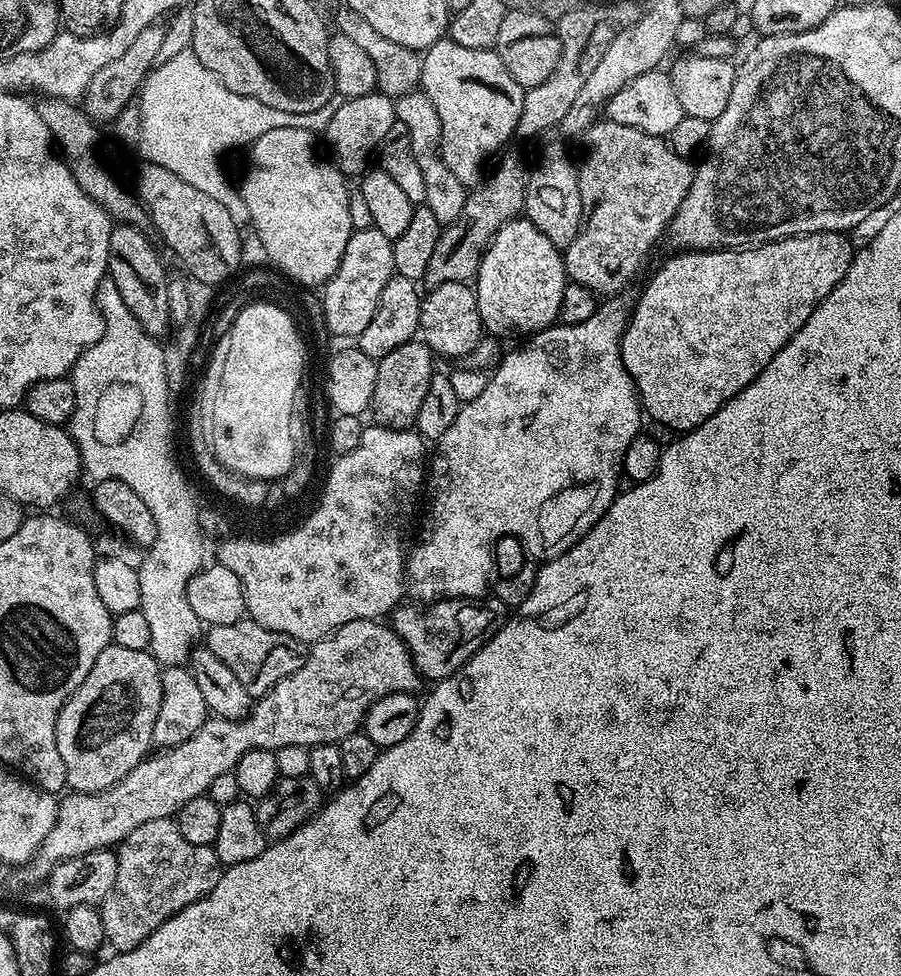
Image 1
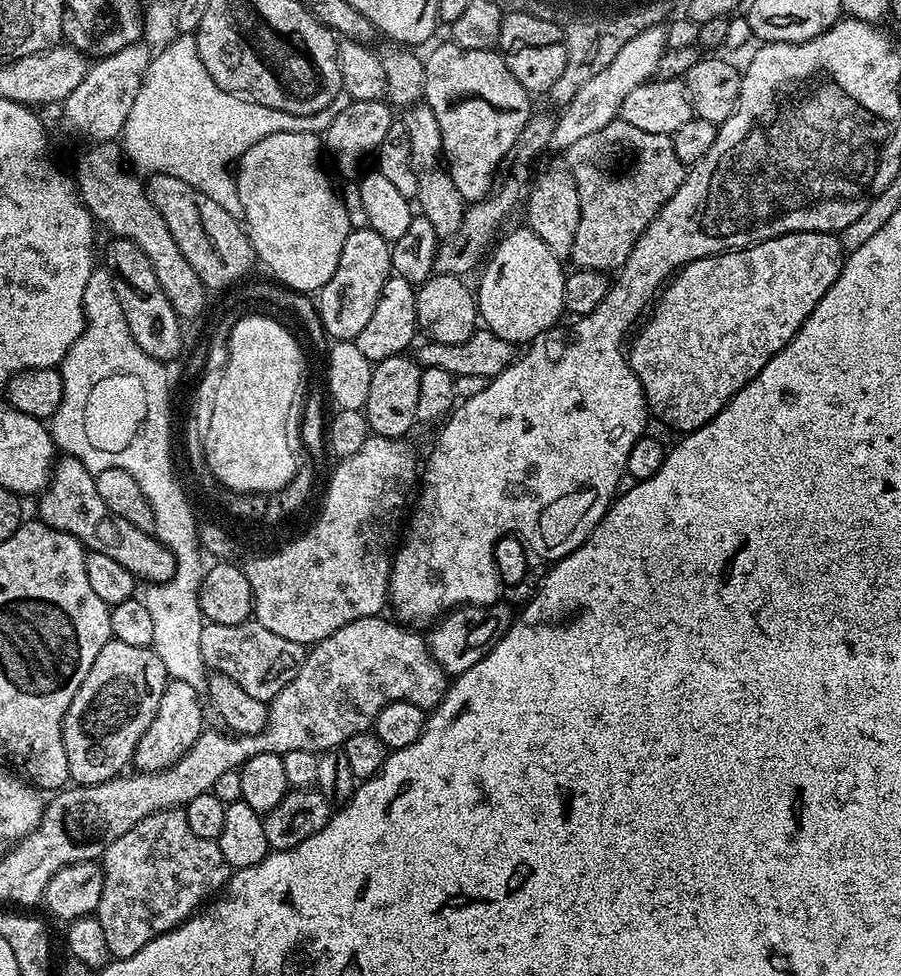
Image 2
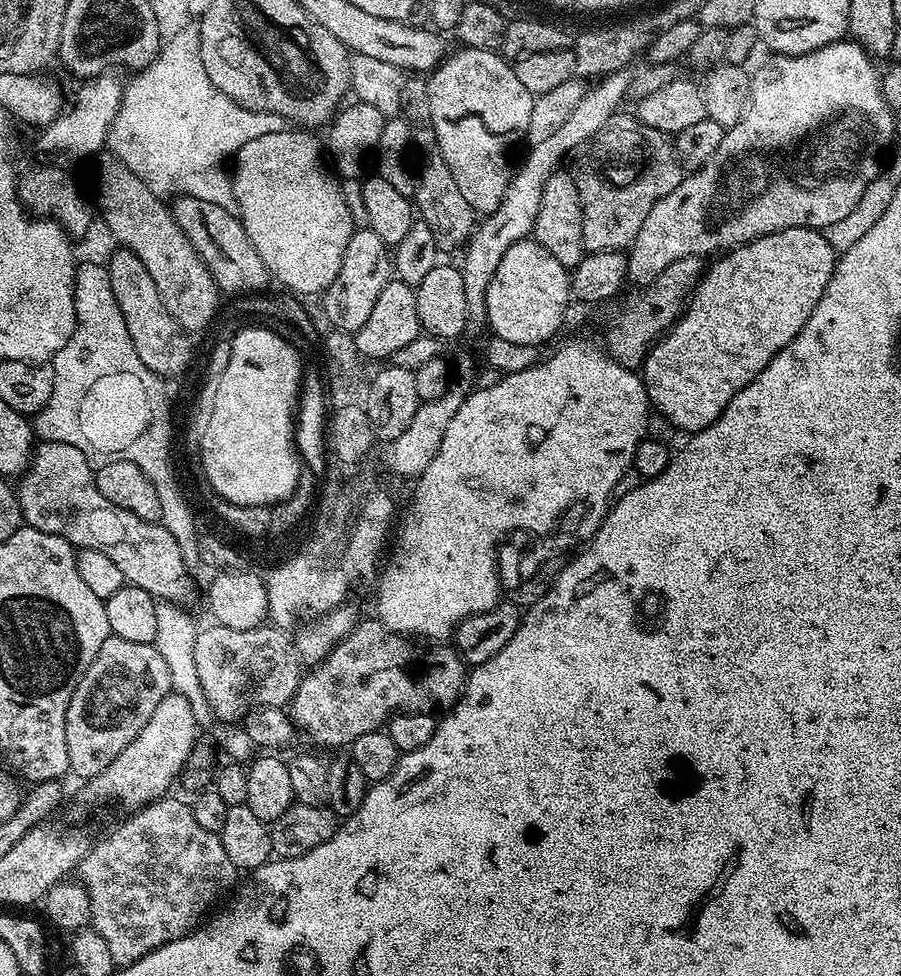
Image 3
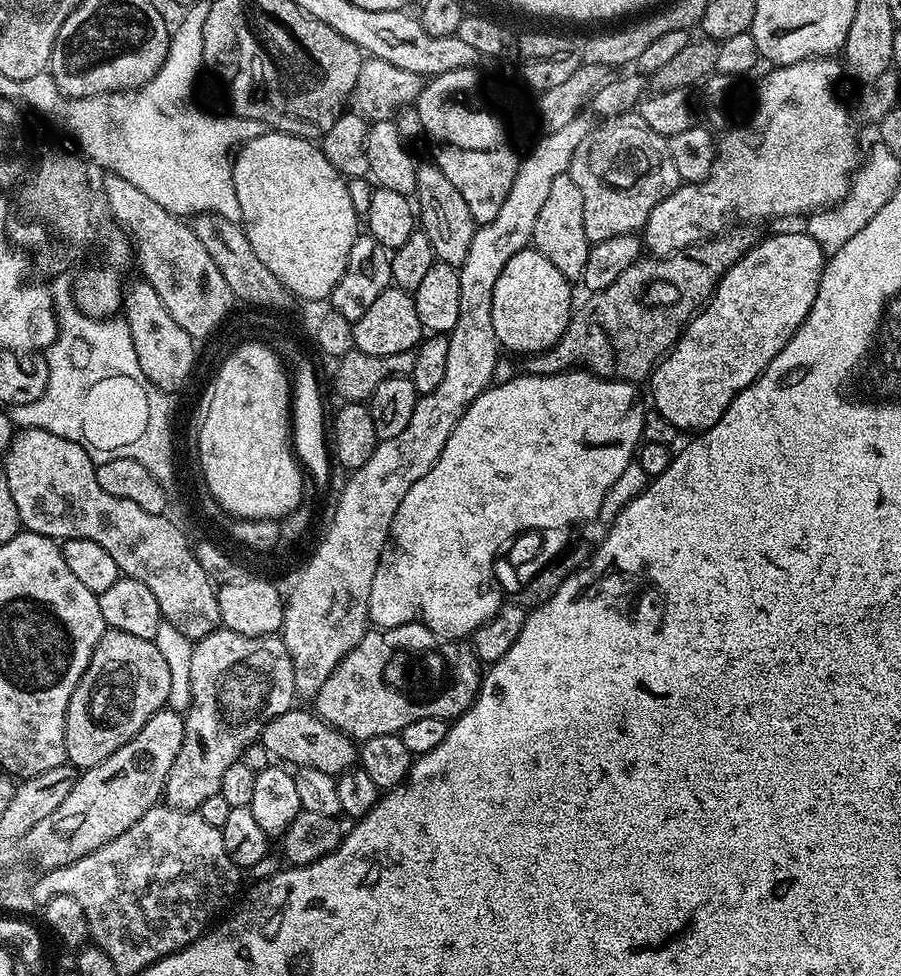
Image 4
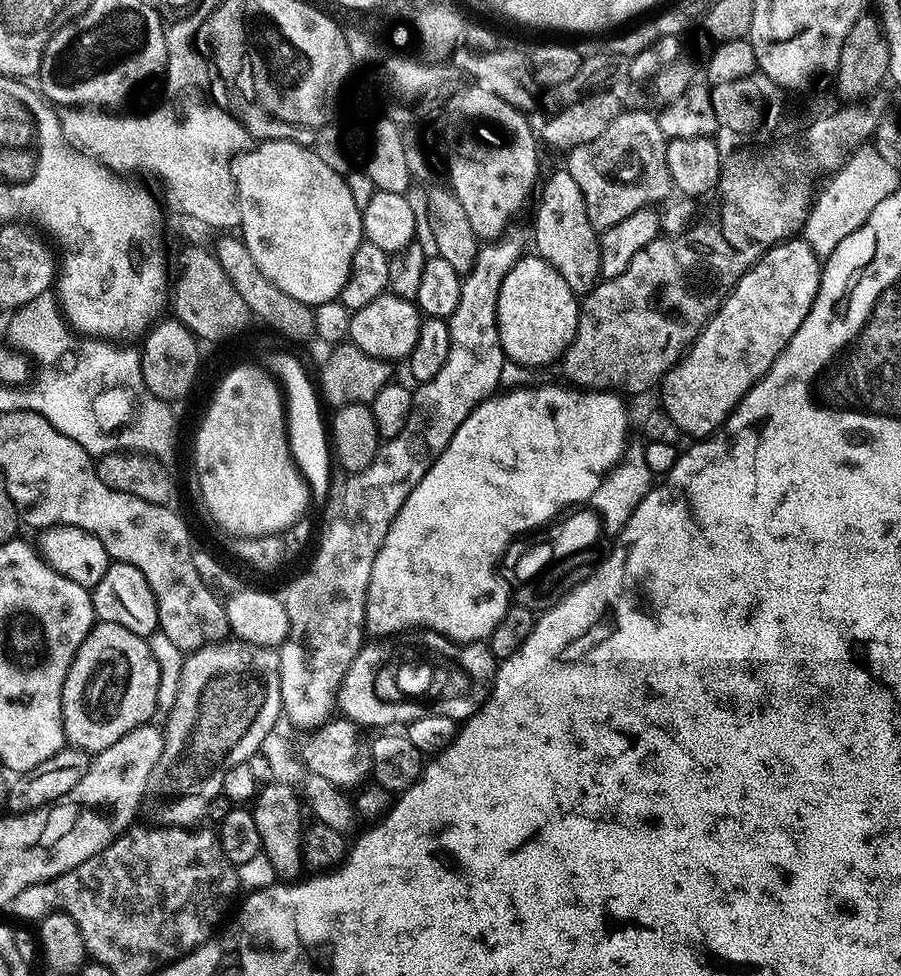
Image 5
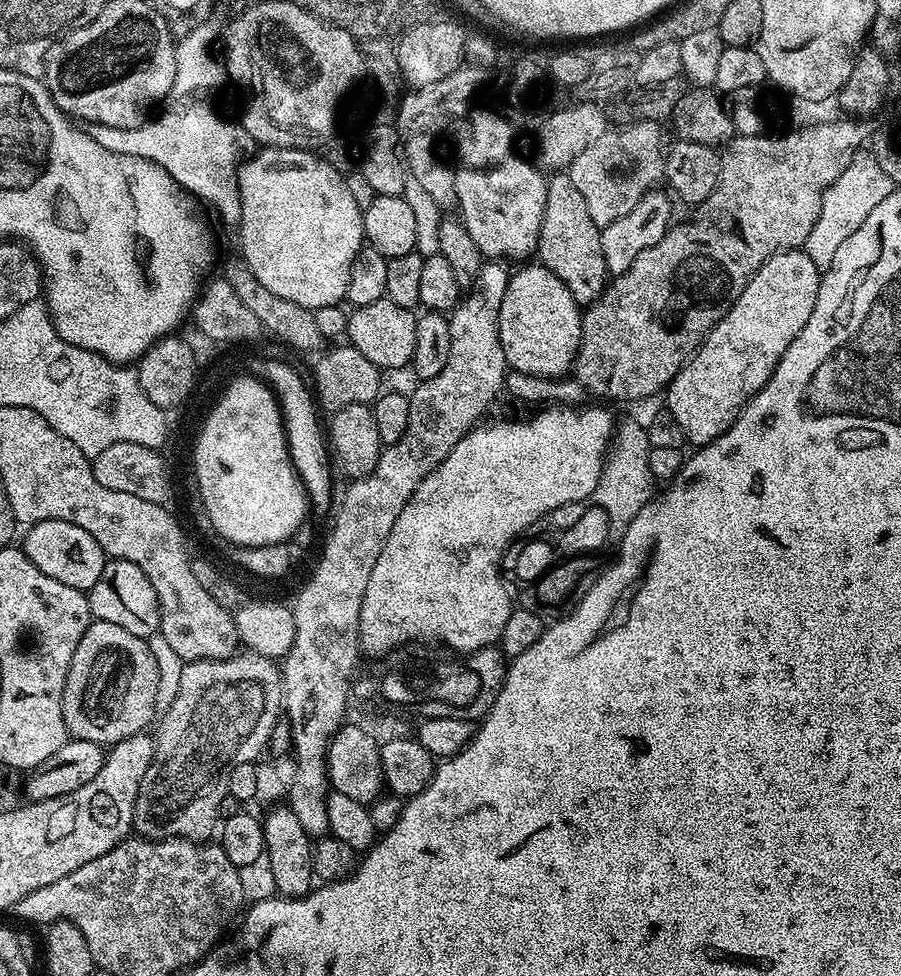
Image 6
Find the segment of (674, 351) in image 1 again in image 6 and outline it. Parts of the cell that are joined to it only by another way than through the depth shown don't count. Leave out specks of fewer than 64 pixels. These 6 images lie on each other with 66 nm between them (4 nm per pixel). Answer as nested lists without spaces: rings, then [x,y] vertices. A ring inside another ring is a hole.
[[[798,248],[774,254],[753,274],[728,313],[712,327],[692,359],[667,386],[666,411],[674,418],[674,422],[678,422],[678,426],[682,426],[682,434],[689,445],[703,446],[715,442],[758,394],[758,390],[766,386],[782,354],[786,354],[790,342],[802,334],[802,326],[806,326],[806,322],[810,322],[810,314],[814,314],[821,275],[821,268],[814,266],[807,254]]]

